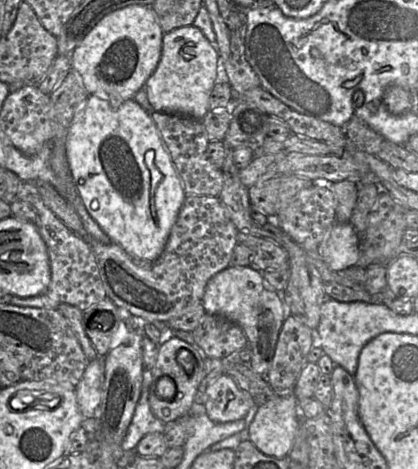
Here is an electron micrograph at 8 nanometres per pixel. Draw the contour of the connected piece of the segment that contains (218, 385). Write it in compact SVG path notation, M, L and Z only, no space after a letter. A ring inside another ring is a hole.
M227 374L216 378L205 389L204 409L214 422L226 423L243 419L254 408L250 396L243 393L236 381Z

